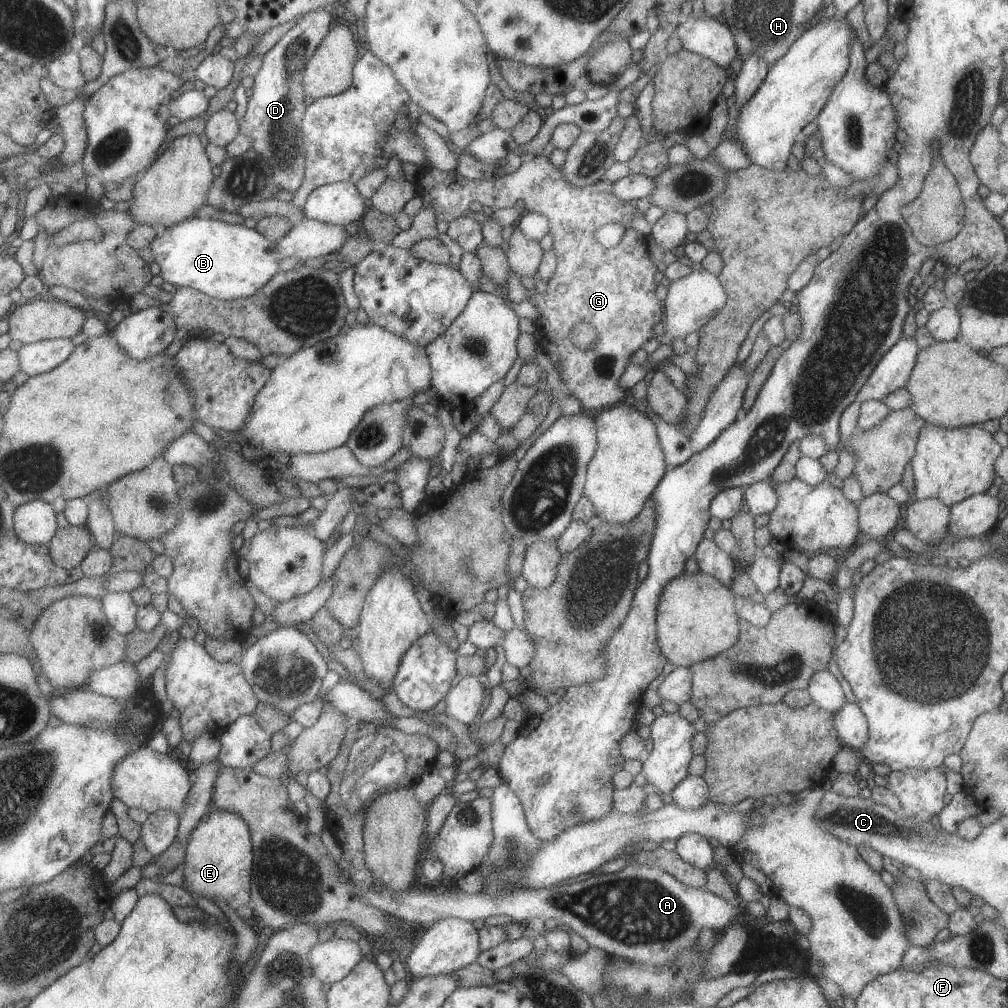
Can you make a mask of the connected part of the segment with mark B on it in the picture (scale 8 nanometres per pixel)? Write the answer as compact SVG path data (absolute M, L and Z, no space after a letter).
M190 217L167 227L165 232L161 236L155 236L147 247L153 254L153 261L159 267L159 276L164 282L175 288L191 288L221 301L248 298L258 292L261 286L279 272L278 263L282 258L276 252L276 244L268 242L254 229L219 222L212 218Z

